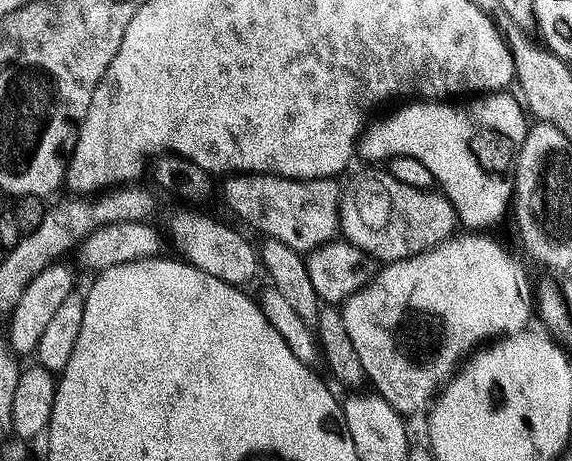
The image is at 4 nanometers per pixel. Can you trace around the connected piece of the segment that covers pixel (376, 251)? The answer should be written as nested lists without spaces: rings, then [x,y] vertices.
[[[387,173],[353,180],[339,199],[338,230],[342,238],[383,265],[434,250],[453,235],[454,227],[457,227],[455,210],[446,195],[411,188]]]

